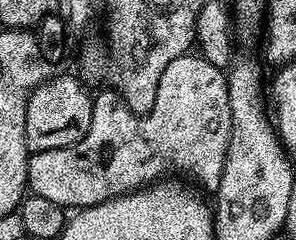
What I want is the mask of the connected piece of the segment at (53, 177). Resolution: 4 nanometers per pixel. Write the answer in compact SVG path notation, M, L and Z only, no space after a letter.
M187 52L163 70L154 106L148 112L132 112L115 90L95 93L90 130L81 140L74 146L29 155L27 191L65 210L93 208L168 174L192 176L203 191L214 192L221 181L231 129L227 73L203 56Z

